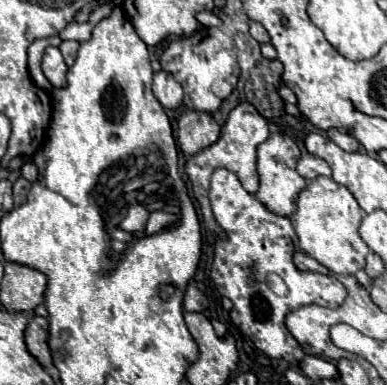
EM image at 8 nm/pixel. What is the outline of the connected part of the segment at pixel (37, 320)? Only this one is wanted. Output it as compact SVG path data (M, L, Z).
M33 316L25 328L27 350L41 362L41 366L51 366L51 352L47 346L49 320L45 316Z

